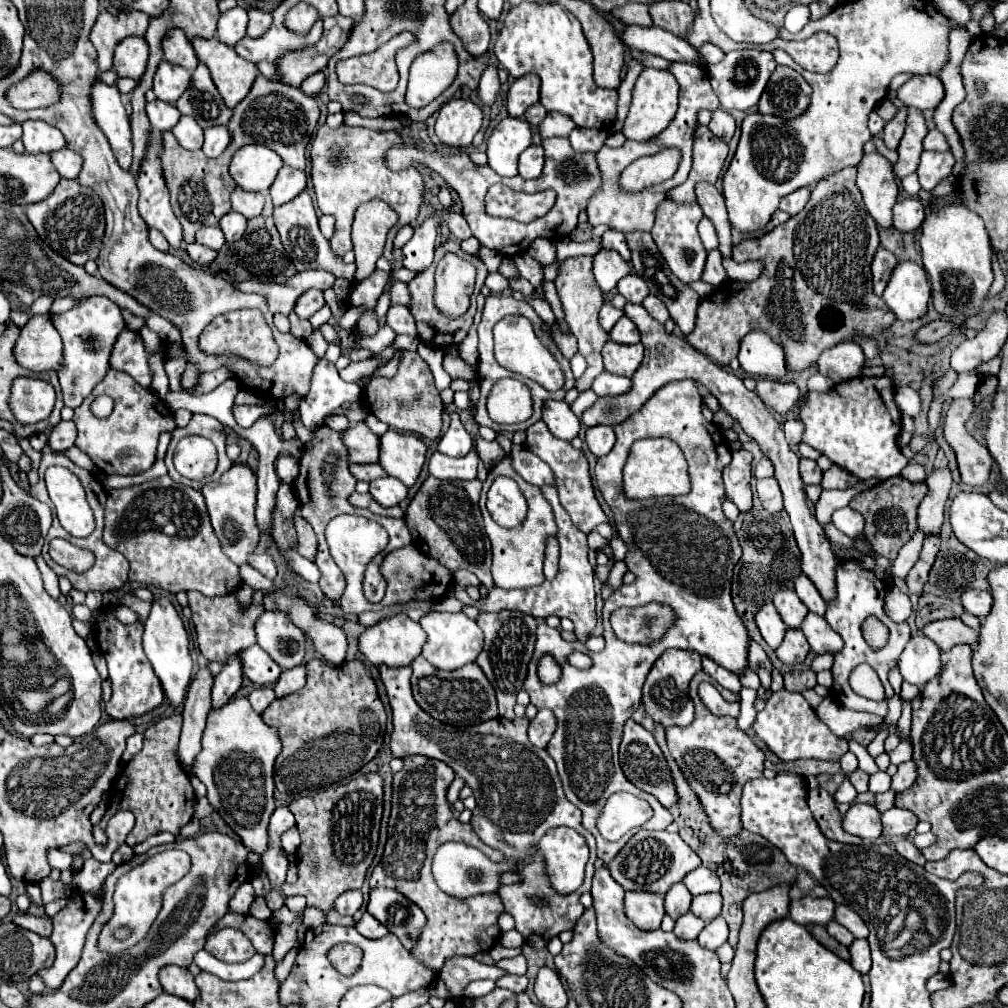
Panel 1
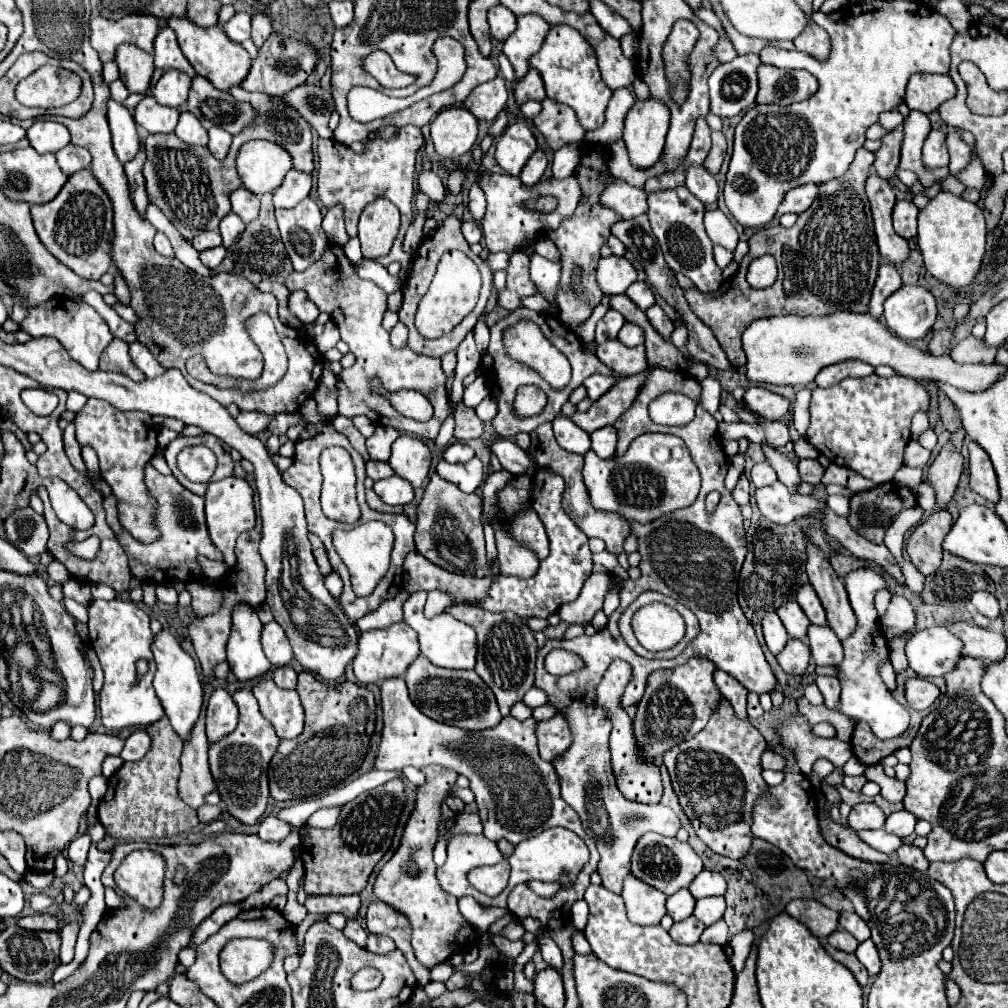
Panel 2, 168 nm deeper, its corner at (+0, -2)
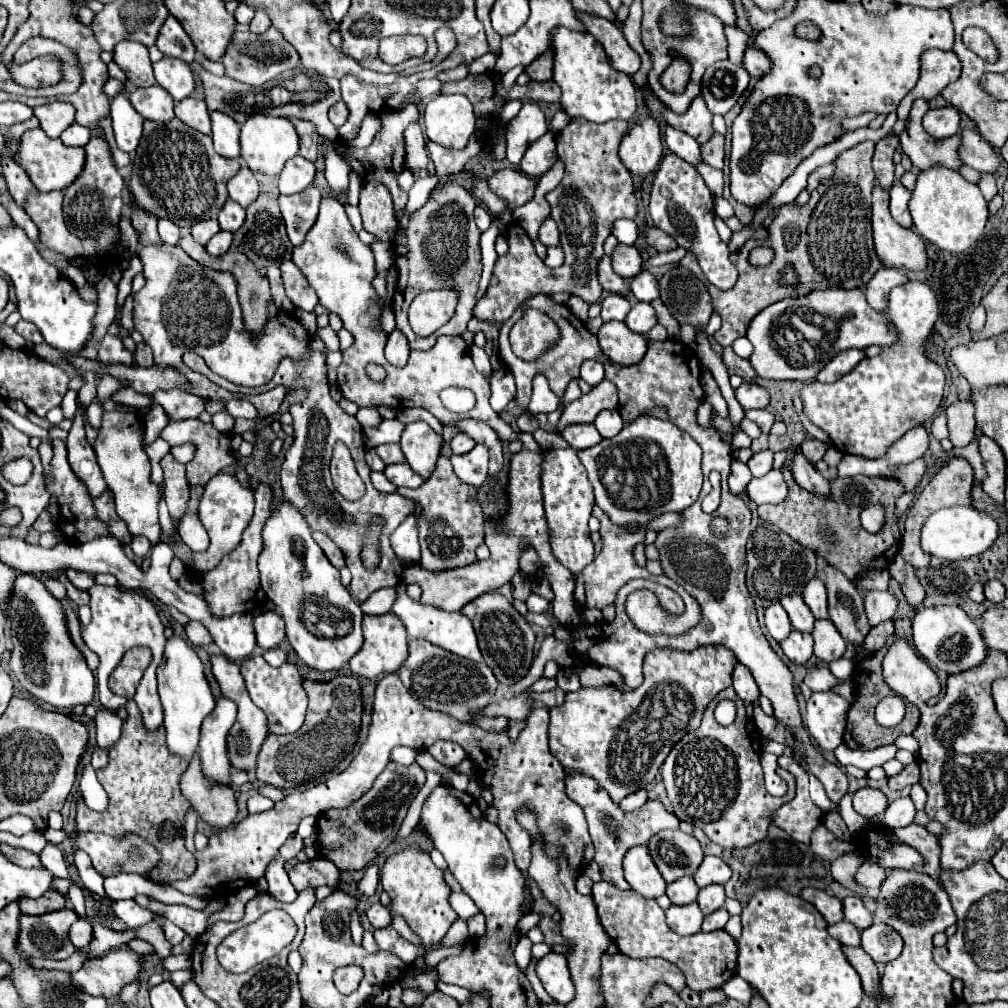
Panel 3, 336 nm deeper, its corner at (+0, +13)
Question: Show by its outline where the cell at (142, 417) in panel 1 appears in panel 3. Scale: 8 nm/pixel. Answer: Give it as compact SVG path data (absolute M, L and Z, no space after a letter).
M136 409L128 411L108 411L102 415L102 427L94 441L94 453L102 475L114 493L116 513L126 521L132 535L144 535L152 545L160 543L160 523L158 505L164 497L164 485L150 479L150 459L142 449L144 421Z

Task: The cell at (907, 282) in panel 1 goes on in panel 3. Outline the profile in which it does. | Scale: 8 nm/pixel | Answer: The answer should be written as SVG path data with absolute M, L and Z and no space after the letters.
M908 281L906 285L894 287L890 293L888 313L892 317L892 325L898 331L898 341L894 347L886 347L878 357L862 359L850 373L842 375L834 383L820 383L820 381L808 381L800 395L804 401L804 411L810 417L810 421L828 433L832 445L848 455L860 455L866 459L882 459L886 457L890 445L898 441L908 429L924 425L934 417L934 413L940 407L942 393L944 393L944 373L942 369L926 359L924 349L928 335L936 323L938 317L938 299L928 283L924 281Z

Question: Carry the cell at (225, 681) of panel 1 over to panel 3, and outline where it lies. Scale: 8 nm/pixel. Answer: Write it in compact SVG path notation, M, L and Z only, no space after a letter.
M226 695L216 699L214 713L210 713L200 731L200 759L202 771L210 781L230 785L230 761L226 755L226 735L236 721L238 707Z

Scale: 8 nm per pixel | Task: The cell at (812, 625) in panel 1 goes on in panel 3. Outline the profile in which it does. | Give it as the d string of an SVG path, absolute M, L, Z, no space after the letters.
M818 619L812 637L814 637L814 655L822 663L830 663L832 659L842 657L846 649L846 641L842 639L842 635L838 633L838 629L830 619Z

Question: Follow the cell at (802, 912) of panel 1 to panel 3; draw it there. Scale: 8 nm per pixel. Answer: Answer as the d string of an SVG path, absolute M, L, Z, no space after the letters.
M806 887L800 891L800 897L808 903L812 903L820 913L822 917L826 919L828 925L834 925L838 921L844 919L842 915L842 901L826 891L820 891L820 889L814 889L814 887Z

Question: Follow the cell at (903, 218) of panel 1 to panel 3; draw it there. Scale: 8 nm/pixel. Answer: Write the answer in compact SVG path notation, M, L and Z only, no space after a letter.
M902 183L892 185L892 189L890 189L890 213L896 219L896 223L900 223L902 227L912 227L912 217L908 211L910 197L912 197L912 193Z

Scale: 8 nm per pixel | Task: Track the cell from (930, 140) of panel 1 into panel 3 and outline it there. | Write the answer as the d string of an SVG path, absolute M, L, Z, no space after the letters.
M962 129L960 137L962 143L958 149L958 157L964 165L982 173L994 173L998 169L998 155L988 141L984 141L976 131L970 129Z

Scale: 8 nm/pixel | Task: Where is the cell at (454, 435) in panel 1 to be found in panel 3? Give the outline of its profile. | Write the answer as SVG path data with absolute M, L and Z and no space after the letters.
M456 433L450 441L450 447L456 455L462 455L462 453L468 453L472 447L476 445L476 441L472 437L468 437L466 433Z

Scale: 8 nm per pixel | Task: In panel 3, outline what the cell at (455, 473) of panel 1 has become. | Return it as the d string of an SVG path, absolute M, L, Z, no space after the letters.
M476 445L470 453L450 457L454 473L468 485L480 487L488 475L488 449Z

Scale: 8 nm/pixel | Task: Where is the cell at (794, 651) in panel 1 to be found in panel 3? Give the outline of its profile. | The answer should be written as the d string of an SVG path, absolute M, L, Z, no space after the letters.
M792 631L782 643L780 643L784 655L798 665L804 665L812 657L812 635Z

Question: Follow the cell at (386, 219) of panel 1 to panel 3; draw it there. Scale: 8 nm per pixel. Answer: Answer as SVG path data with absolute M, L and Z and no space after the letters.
M370 181L370 185L362 185L360 191L360 213L364 221L364 229L378 237L380 241L392 241L394 231L398 227L390 191L378 181Z

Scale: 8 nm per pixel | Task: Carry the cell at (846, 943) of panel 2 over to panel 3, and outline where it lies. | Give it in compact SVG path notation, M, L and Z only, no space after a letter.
M840 921L836 925L830 925L828 933L834 939L838 939L842 945L852 945L852 947L860 945L860 931L852 923L848 923L848 921Z

